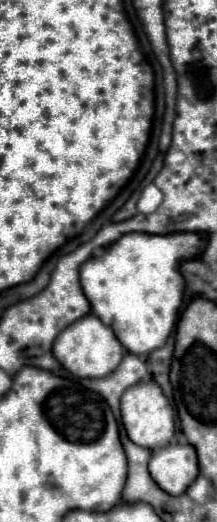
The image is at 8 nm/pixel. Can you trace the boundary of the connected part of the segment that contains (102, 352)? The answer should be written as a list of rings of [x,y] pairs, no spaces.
[[[86,314],[80,320],[66,326],[58,334],[58,338],[54,340],[52,352],[62,362],[62,366],[68,372],[72,372],[74,376],[78,376],[78,378],[102,378],[102,376],[108,376],[110,372],[116,370],[116,366],[120,364],[120,360],[124,356],[124,346],[120,344],[120,340],[116,338],[116,334],[110,326],[104,326],[98,316]]]

